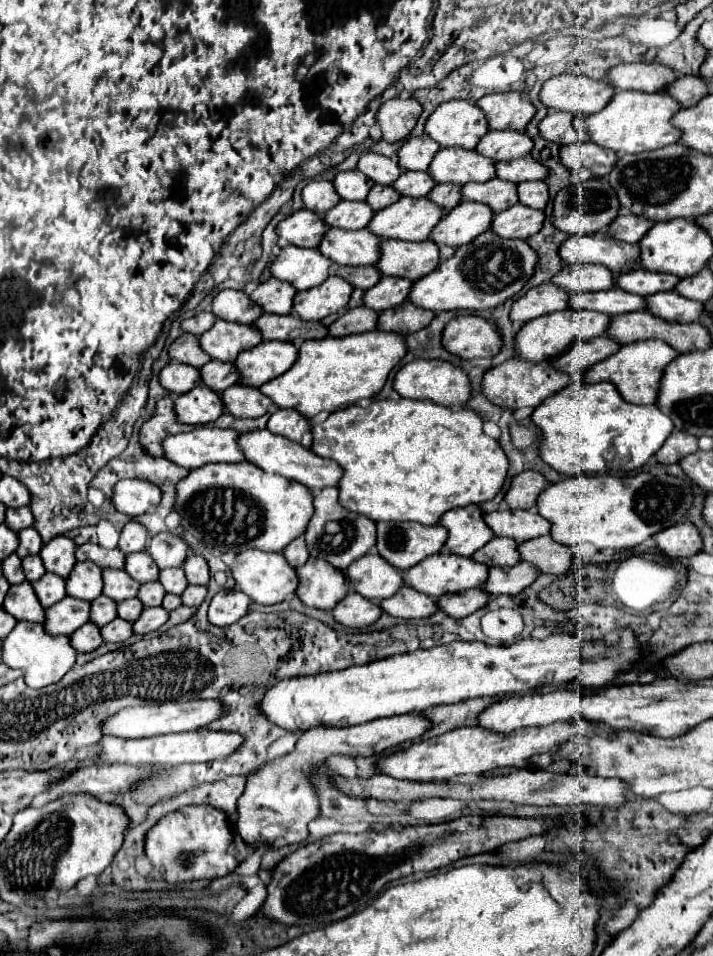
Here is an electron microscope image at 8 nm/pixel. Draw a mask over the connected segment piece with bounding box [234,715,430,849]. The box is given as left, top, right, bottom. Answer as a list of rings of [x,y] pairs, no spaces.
[[[394,715],[394,717],[384,717],[384,719],[374,719],[362,725],[354,727],[342,727],[342,729],[332,729],[332,727],[316,727],[300,735],[296,749],[280,759],[274,759],[266,763],[260,771],[252,773],[246,781],[246,789],[242,797],[238,799],[238,821],[236,821],[236,833],[252,847],[260,847],[262,839],[262,829],[268,825],[280,825],[282,835],[276,839],[276,843],[270,843],[270,849],[280,849],[284,845],[294,845],[300,843],[308,837],[308,823],[318,817],[318,799],[306,781],[304,773],[314,765],[322,763],[328,755],[378,755],[388,747],[394,747],[398,743],[404,743],[408,739],[414,739],[422,735],[430,723],[424,717],[418,715]]]

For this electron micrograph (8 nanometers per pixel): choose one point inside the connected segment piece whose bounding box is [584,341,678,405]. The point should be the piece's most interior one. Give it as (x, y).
(636, 370)

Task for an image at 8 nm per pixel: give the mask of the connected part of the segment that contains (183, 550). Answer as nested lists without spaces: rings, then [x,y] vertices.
[[[156,533],[150,539],[150,547],[146,549],[160,569],[166,567],[182,567],[182,561],[188,557],[188,543],[176,533]]]

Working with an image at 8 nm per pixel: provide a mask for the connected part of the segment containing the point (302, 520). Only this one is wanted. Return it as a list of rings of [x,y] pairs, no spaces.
[[[250,461],[242,463],[210,463],[192,469],[178,483],[178,501],[174,511],[182,513],[182,529],[186,535],[216,545],[222,553],[246,549],[282,551],[290,541],[300,537],[314,515],[314,495],[296,481],[286,481],[274,473],[262,473]]]

